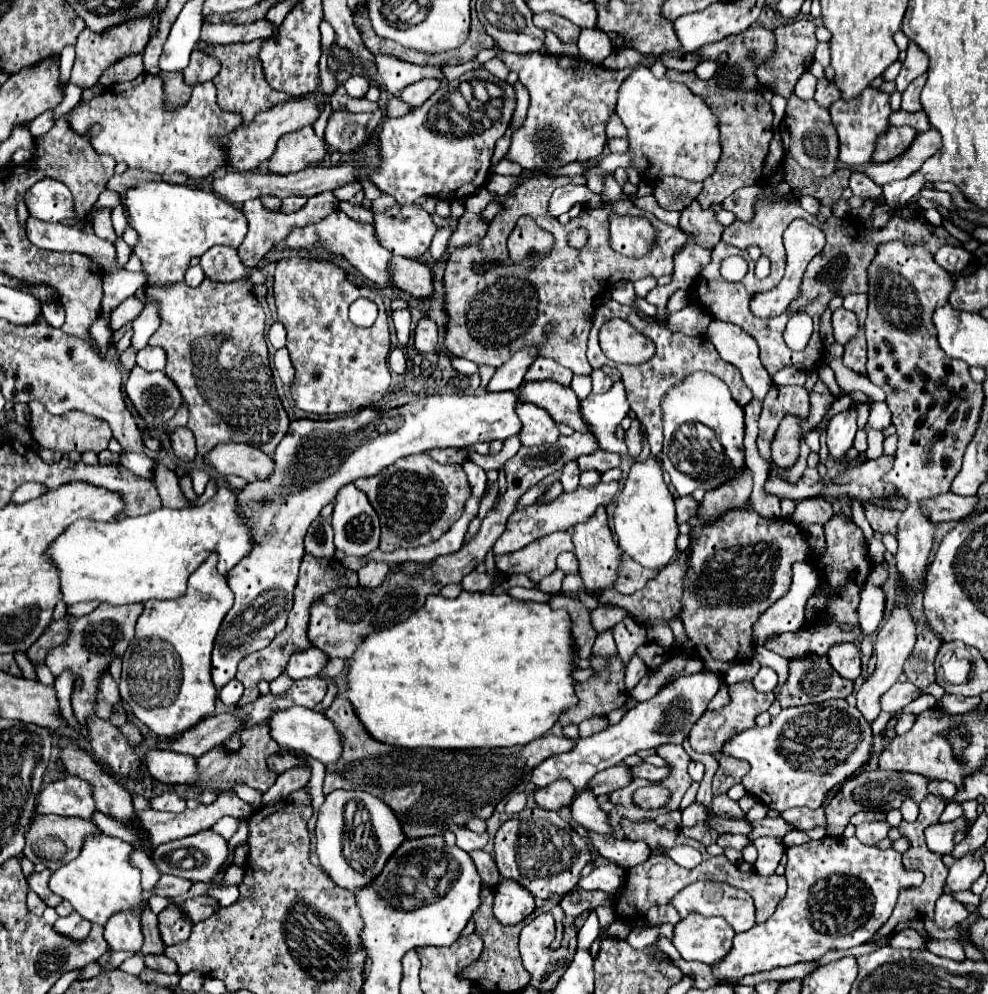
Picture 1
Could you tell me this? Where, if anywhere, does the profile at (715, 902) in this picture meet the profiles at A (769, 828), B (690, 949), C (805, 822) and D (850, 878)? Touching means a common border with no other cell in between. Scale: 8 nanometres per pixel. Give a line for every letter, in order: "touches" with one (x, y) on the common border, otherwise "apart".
A: apart
B: touches (713, 916)
C: apart
D: touches (745, 931)

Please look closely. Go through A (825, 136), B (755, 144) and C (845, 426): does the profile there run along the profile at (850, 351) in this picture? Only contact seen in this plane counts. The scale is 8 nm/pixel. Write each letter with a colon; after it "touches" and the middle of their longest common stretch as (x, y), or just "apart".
A: apart
B: apart
C: apart

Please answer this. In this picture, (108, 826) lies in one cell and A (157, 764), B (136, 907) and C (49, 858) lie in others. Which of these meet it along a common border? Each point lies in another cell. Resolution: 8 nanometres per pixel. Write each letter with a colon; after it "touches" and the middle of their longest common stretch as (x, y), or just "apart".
A: apart
B: touches (119, 839)
C: touches (96, 825)

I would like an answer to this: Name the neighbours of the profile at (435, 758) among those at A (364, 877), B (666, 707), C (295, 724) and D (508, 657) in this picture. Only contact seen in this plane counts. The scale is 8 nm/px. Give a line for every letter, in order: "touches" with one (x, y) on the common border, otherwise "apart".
A: touches (379, 799)
B: touches (550, 757)
C: touches (340, 734)
D: touches (430, 747)

